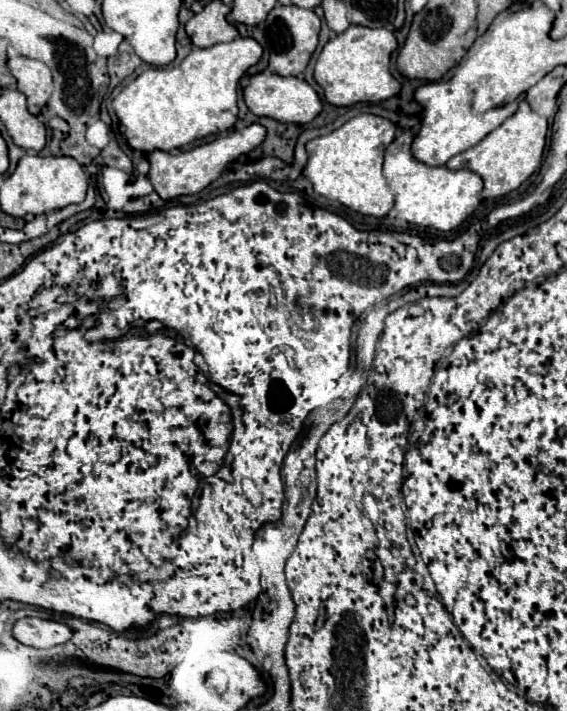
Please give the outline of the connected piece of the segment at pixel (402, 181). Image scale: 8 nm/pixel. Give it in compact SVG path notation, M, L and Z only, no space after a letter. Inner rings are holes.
M405 130L401 132L387 148L385 152L385 164L383 164L383 176L387 178L391 190L395 192L395 206L393 210L389 212L391 218L403 218L411 224L417 224L417 226L431 226L431 228L437 228L437 230L453 230L457 228L469 214L473 214L481 202L479 194L483 190L483 180L479 178L479 174L471 172L471 170L451 170L447 166L427 166L419 160L413 158L411 154L411 142L413 142L415 134L411 130Z

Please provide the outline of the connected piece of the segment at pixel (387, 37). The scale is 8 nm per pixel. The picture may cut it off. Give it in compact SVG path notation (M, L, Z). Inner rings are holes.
M349 26L343 34L333 36L315 62L315 80L333 106L351 106L359 102L383 102L399 94L401 84L389 72L391 52L397 48L393 32L387 28Z

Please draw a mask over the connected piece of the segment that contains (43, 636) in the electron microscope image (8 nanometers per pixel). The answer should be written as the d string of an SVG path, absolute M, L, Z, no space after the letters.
M21 618L13 626L13 638L25 646L33 648L51 648L57 644L65 644L71 638L71 628L41 618Z

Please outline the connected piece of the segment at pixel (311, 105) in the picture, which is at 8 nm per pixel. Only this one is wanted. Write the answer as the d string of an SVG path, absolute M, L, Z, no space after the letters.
M259 72L251 76L249 86L243 90L243 100L255 116L273 118L285 124L305 124L311 122L321 112L321 100L317 92L301 78L283 78L271 72Z

